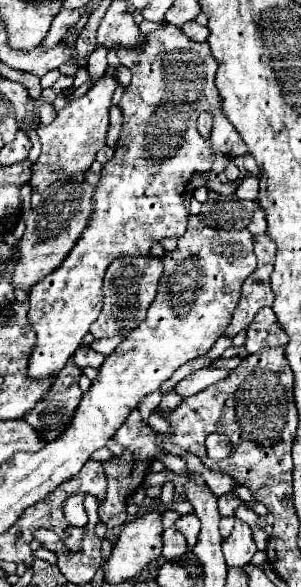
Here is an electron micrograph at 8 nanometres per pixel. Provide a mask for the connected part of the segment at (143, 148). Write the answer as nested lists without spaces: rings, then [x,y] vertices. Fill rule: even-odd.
[[[163,25],[161,29],[149,33],[147,41],[139,45],[139,49],[119,49],[119,59],[121,65],[133,73],[133,79],[119,103],[119,109],[123,113],[123,129],[115,145],[113,159],[107,161],[101,169],[101,179],[93,193],[93,213],[89,217],[89,225],[81,233],[79,243],[75,243],[69,257],[65,257],[53,273],[33,285],[29,293],[31,307],[27,317],[37,335],[37,343],[31,351],[27,367],[27,375],[33,381],[53,379],[81,345],[83,335],[89,331],[89,325],[101,313],[101,281],[109,263],[121,255],[149,255],[151,243],[161,241],[163,237],[181,237],[185,233],[189,215],[189,211],[183,207],[183,193],[189,179],[197,171],[211,169],[215,155],[235,159],[247,153],[245,143],[223,143],[221,131],[225,131],[227,125],[221,129],[221,97],[215,87],[217,65],[207,43],[189,39],[185,33],[177,31],[175,25]],[[201,111],[211,111],[215,115],[209,139],[201,137],[197,131],[197,115]]]

